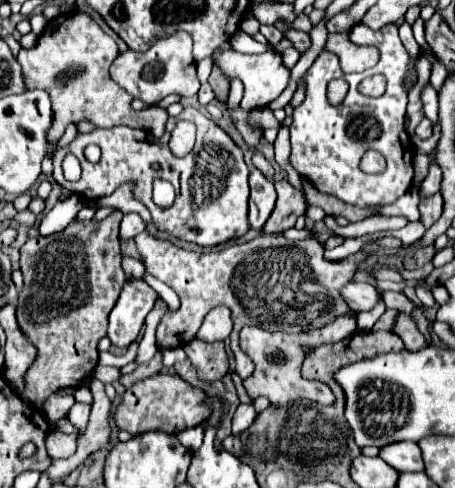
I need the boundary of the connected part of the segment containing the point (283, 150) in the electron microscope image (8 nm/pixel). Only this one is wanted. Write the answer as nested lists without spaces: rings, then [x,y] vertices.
[[[280,125],[277,138],[274,142],[275,160],[280,167],[287,173],[288,180],[291,185],[299,189],[304,195],[304,190],[301,183],[301,178],[298,177],[298,172],[289,164],[289,155],[291,152],[290,132],[289,128]]]

